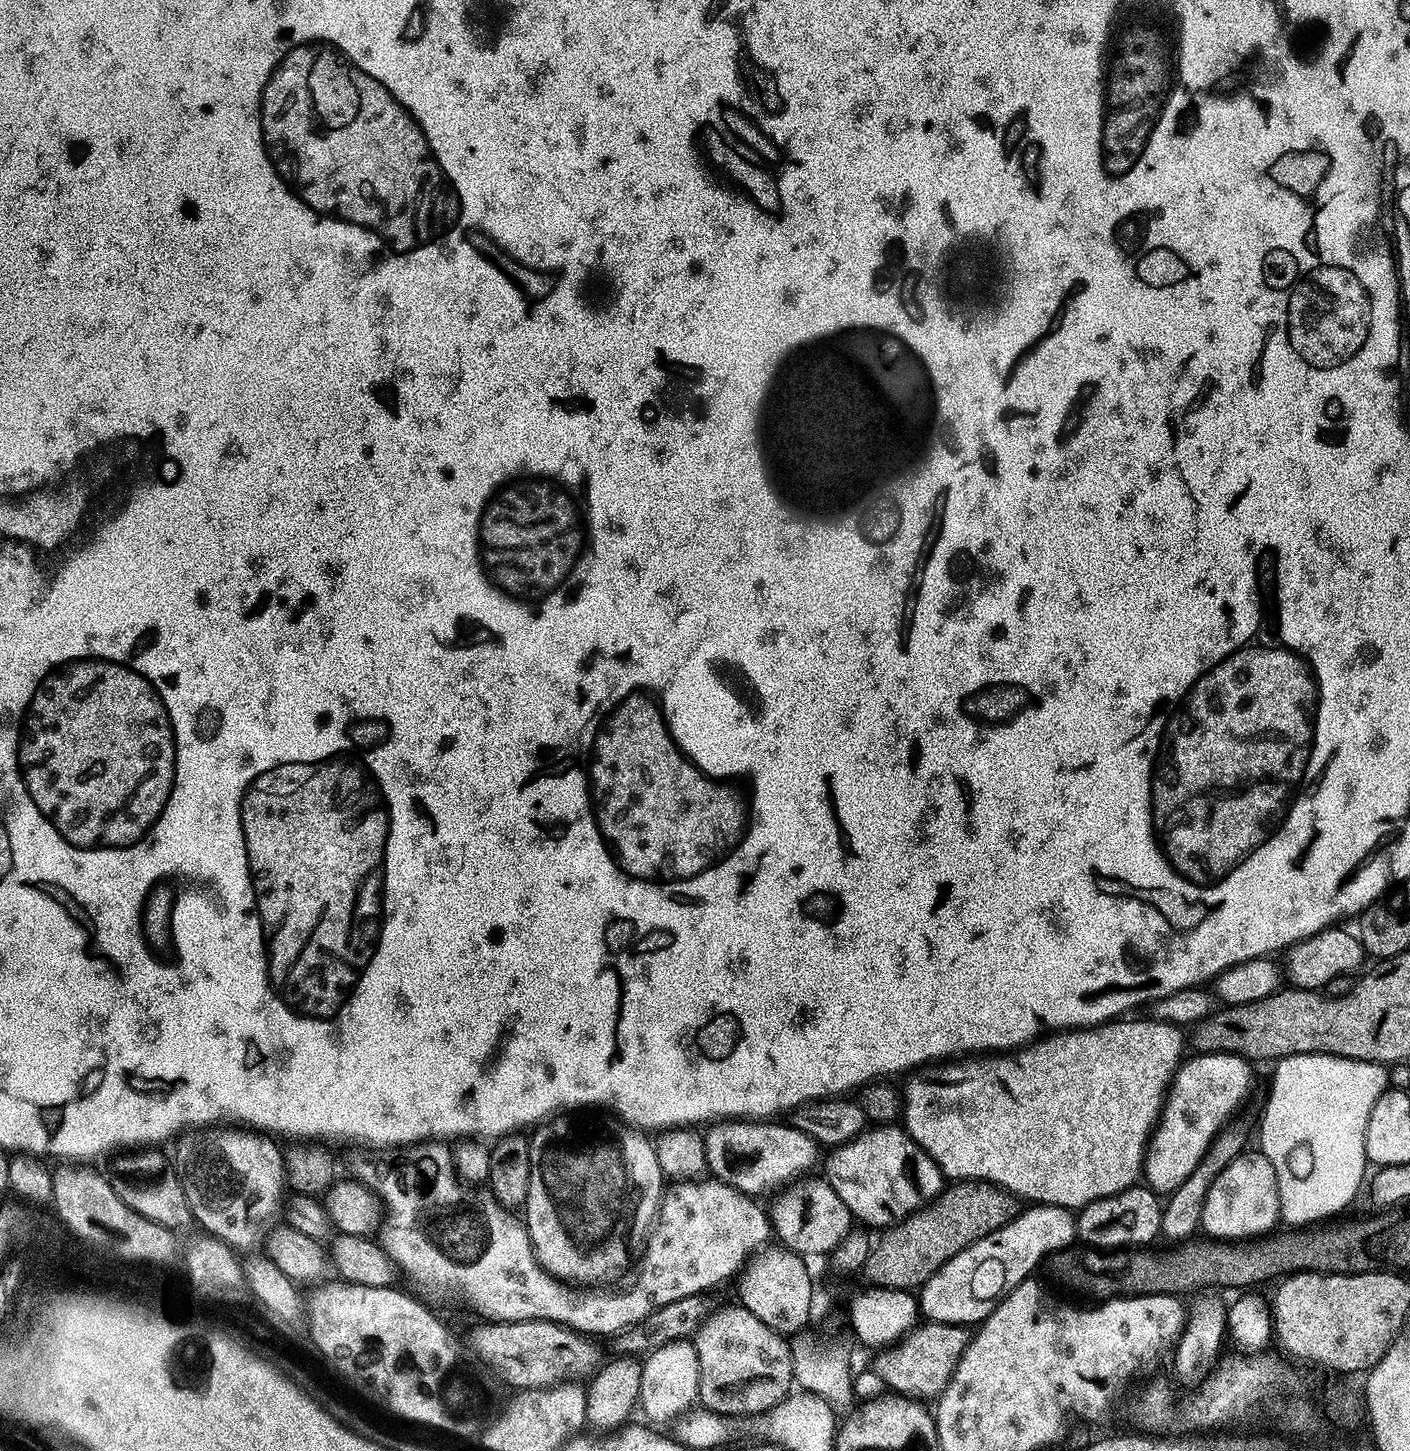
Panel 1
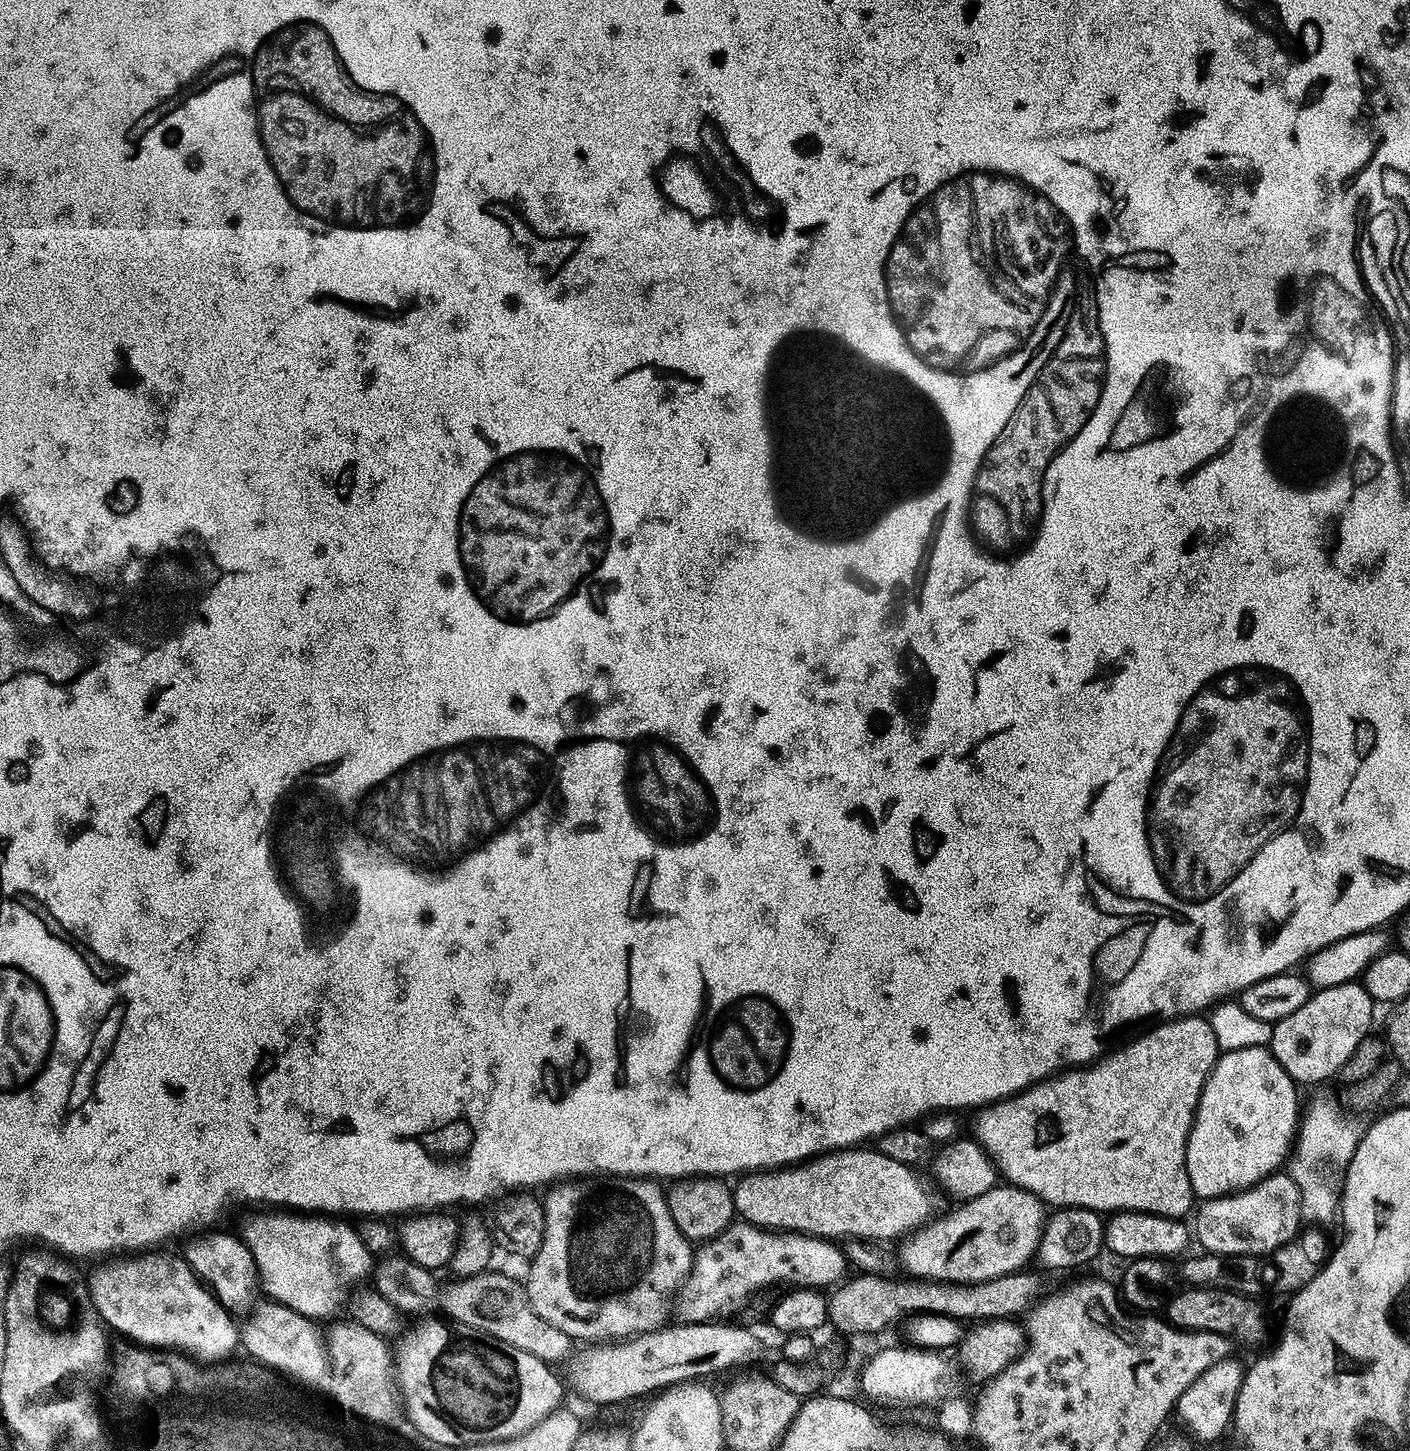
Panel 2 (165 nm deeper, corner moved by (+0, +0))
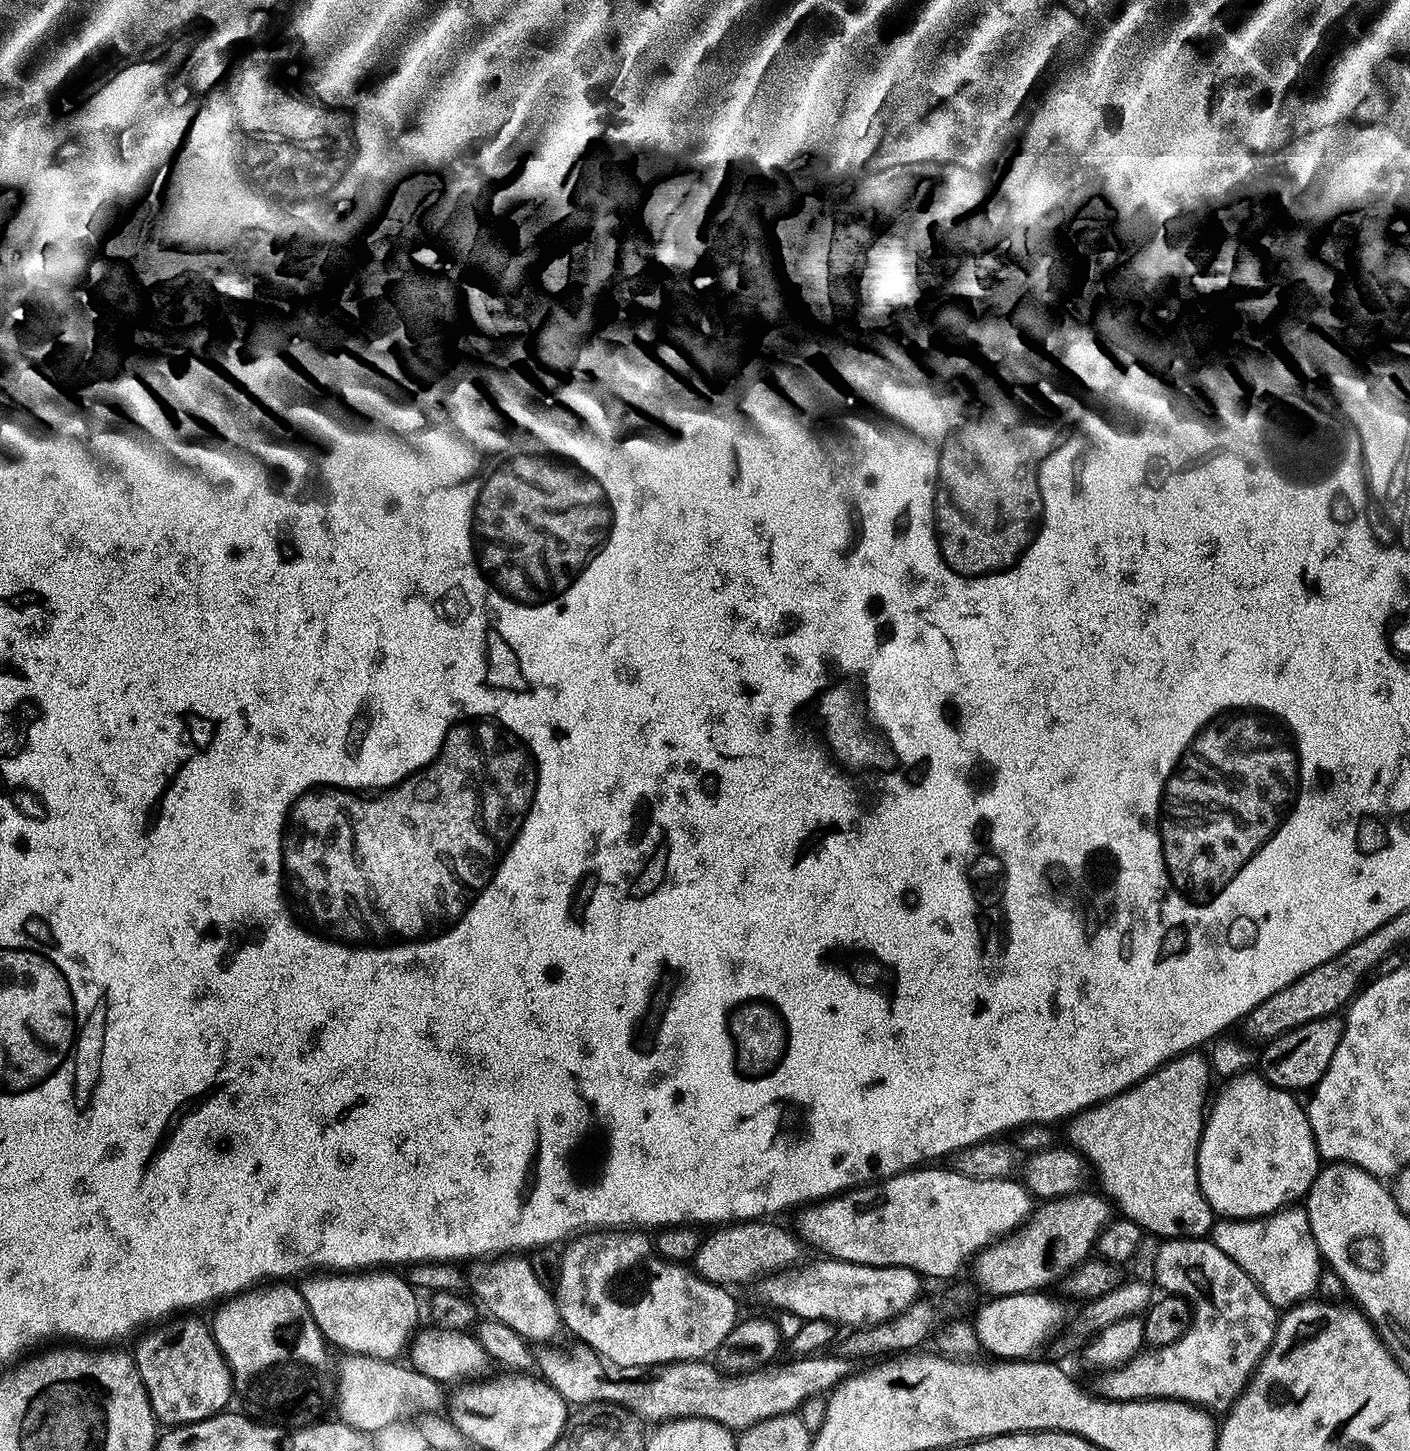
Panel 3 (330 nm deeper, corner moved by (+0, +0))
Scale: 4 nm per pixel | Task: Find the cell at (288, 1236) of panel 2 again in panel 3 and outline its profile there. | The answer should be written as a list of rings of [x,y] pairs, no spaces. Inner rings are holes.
[[[368,1270],[363,1274],[312,1274],[305,1284],[299,1285],[300,1293],[310,1306],[318,1330],[322,1330],[329,1345],[345,1348],[344,1352],[357,1356],[372,1356],[374,1359],[395,1361],[405,1355],[420,1320],[420,1308],[416,1305],[417,1289],[403,1275],[395,1276],[392,1270]]]

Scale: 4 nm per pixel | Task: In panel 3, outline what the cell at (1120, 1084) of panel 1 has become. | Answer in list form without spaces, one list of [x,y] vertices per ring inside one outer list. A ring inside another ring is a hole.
[[[1193,1050],[1185,1052],[1183,1056],[1176,1056],[1173,1060],[1169,1060],[1167,1064],[1157,1068],[1151,1072],[1145,1080],[1139,1080],[1137,1084],[1133,1084],[1124,1092],[1112,1096],[1109,1100],[1102,1104],[1096,1104],[1092,1108],[1087,1108],[1085,1112],[1081,1112],[1071,1117],[1068,1128],[1067,1143],[1071,1145],[1076,1152],[1096,1171],[1096,1180],[1100,1183],[1099,1191],[1118,1209],[1119,1215],[1123,1219],[1134,1222],[1145,1233],[1153,1232],[1159,1238],[1179,1238],[1182,1240],[1199,1240],[1207,1237],[1211,1233],[1214,1223],[1214,1213],[1211,1206],[1206,1202],[1206,1198],[1200,1189],[1198,1182],[1198,1170],[1196,1169],[1196,1159],[1198,1158],[1198,1150],[1200,1149],[1200,1136],[1204,1132],[1204,1122],[1206,1119],[1206,1104],[1204,1108],[1204,1095],[1208,1092],[1208,1076],[1210,1077],[1210,1064],[1207,1059],[1200,1057],[1199,1051]]]

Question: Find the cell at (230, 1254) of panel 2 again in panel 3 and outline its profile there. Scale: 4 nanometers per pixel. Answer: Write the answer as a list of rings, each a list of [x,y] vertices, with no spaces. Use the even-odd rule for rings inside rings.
[[[268,1282],[263,1286],[253,1287],[227,1299],[215,1309],[217,1312],[210,1319],[212,1336],[232,1371],[233,1383],[238,1376],[246,1378],[288,1356],[318,1366],[320,1356],[325,1356],[330,1351],[330,1345],[322,1330],[318,1330],[318,1322],[314,1322],[310,1306],[306,1306],[306,1298],[300,1293],[299,1287],[290,1288],[286,1284],[289,1283]],[[290,1322],[298,1330],[292,1330],[292,1334],[284,1334]],[[280,1344],[286,1346],[278,1348]]]

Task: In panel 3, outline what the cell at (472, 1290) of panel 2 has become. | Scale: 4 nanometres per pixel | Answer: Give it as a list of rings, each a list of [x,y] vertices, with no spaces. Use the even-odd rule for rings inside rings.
[[[544,1346],[535,1353],[536,1360],[539,1364],[539,1373],[543,1376],[543,1379],[549,1384],[549,1386],[553,1388],[553,1390],[558,1393],[561,1398],[563,1398],[563,1400],[568,1401],[569,1405],[576,1406],[576,1404],[596,1404],[592,1406],[615,1406],[617,1408],[626,1408],[633,1416],[644,1422],[649,1422],[648,1420],[656,1420],[655,1422],[667,1422],[670,1420],[685,1420],[686,1418],[702,1418],[703,1420],[713,1420],[714,1422],[718,1422],[724,1428],[729,1430],[743,1430],[750,1426],[754,1426],[755,1424],[760,1424],[763,1420],[774,1418],[775,1416],[787,1416],[795,1413],[797,1410],[802,1408],[803,1403],[806,1402],[808,1398],[811,1396],[819,1396],[827,1393],[829,1390],[835,1389],[836,1386],[845,1379],[845,1374],[839,1370],[839,1361],[842,1356],[838,1354],[832,1354],[831,1356],[826,1357],[825,1360],[816,1360],[820,1358],[796,1358],[792,1360],[794,1362],[789,1366],[789,1368],[782,1368],[780,1370],[774,1368],[770,1372],[764,1372],[768,1370],[755,1370],[745,1372],[744,1375],[728,1375],[727,1372],[721,1371],[715,1363],[709,1362],[707,1359],[676,1360],[672,1364],[665,1364],[663,1367],[653,1366],[637,1374],[632,1370],[609,1366],[597,1352],[592,1351],[592,1349],[587,1346],[576,1346],[580,1348],[572,1348],[569,1352],[563,1352],[560,1348],[552,1347],[556,1346]]]

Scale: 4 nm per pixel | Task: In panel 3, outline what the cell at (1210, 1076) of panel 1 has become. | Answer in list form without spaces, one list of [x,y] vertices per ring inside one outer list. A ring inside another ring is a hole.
[[[1239,1074],[1231,1077],[1228,1084],[1220,1092],[1220,1097],[1216,1100],[1216,1105],[1211,1105],[1204,1122],[1204,1132],[1200,1136],[1200,1149],[1196,1159],[1196,1169],[1198,1170],[1198,1182],[1206,1202],[1211,1206],[1213,1213],[1217,1217],[1227,1218],[1230,1220],[1255,1220],[1261,1216],[1271,1216],[1273,1212],[1279,1212],[1280,1209],[1286,1208],[1297,1203],[1299,1198],[1307,1197],[1310,1186],[1314,1178],[1320,1173],[1322,1167],[1322,1157],[1316,1151],[1316,1139],[1312,1133],[1312,1127],[1308,1121],[1308,1113],[1303,1103],[1299,1104],[1297,1098],[1291,1091],[1280,1089],[1272,1085],[1270,1081],[1265,1080],[1260,1074],[1248,1076],[1250,1074]]]

